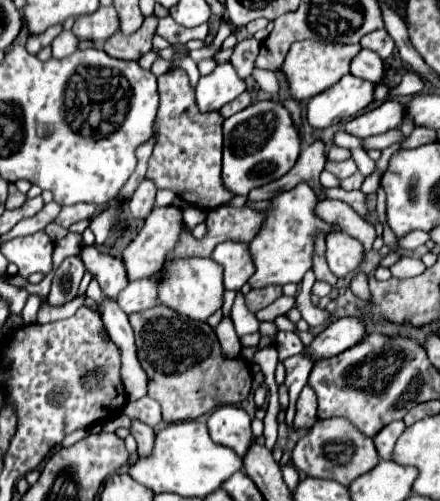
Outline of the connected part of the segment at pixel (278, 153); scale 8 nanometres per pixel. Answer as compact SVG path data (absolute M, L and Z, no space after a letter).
M255 102L223 124L223 184L235 196L247 196L253 188L265 186L287 174L297 162L301 134L295 130L287 108L281 102Z

